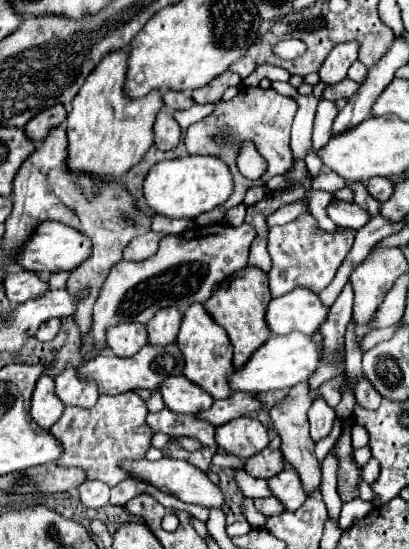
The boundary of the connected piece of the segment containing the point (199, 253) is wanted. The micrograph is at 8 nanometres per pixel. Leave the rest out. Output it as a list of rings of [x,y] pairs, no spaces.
[[[211,224],[187,230],[179,236],[165,236],[159,242],[157,254],[143,262],[117,262],[111,268],[105,286],[97,298],[93,310],[91,338],[107,346],[107,326],[119,322],[147,324],[161,308],[177,306],[183,310],[193,302],[205,302],[225,278],[235,274],[235,270],[247,266],[249,246],[253,238],[255,230],[251,230],[251,226],[247,224],[241,224],[239,228],[227,224]]]

